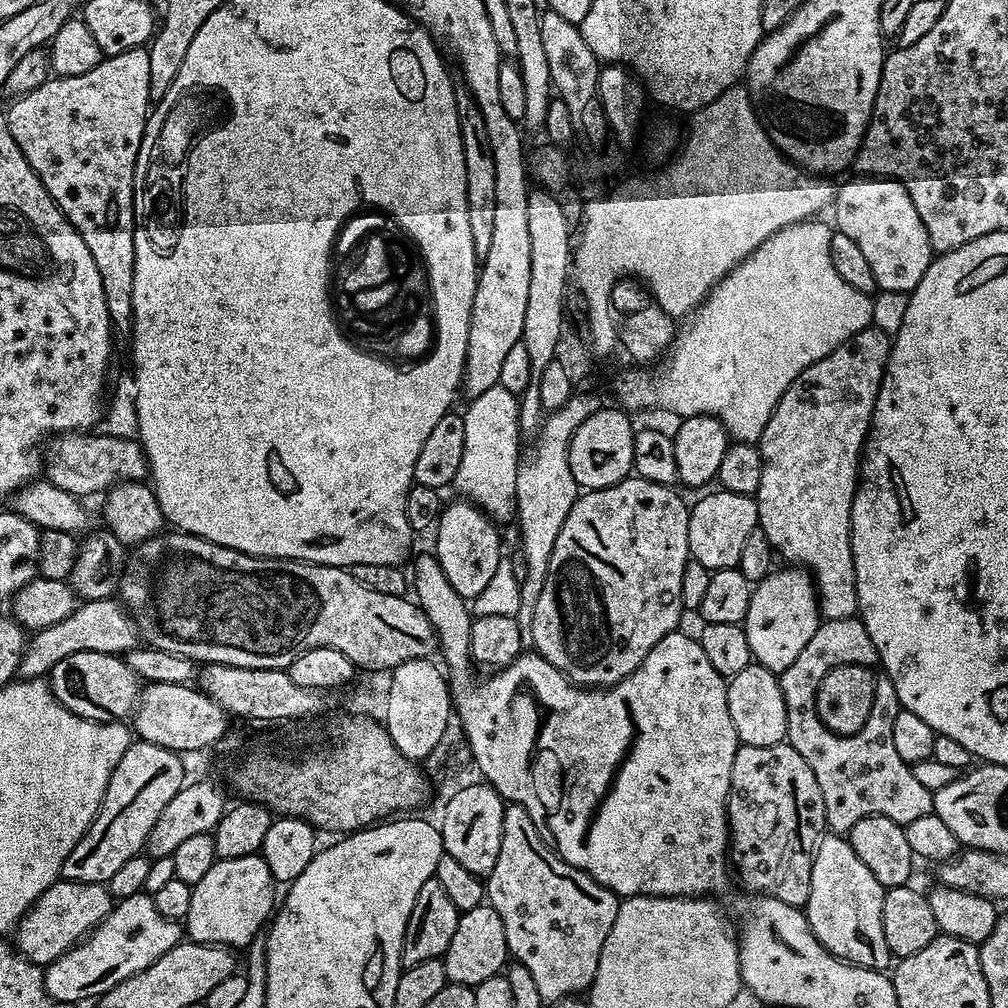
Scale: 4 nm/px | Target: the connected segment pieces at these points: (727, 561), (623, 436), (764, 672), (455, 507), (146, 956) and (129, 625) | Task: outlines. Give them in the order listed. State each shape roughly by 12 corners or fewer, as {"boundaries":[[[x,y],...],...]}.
{"boundaries":[[[708,490],[688,514],[688,555],[737,567],[755,496]],[[603,406],[568,443],[581,489],[633,471],[631,415]],[[753,662],[727,685],[740,743],[785,743],[779,675]],[[481,508],[443,509],[436,561],[465,602],[482,593],[502,557]],[[147,892],[44,968],[52,1000],[105,996],[181,943]],[[116,598],[77,603],[27,641],[19,675],[47,677],[70,654],[138,644]]]}

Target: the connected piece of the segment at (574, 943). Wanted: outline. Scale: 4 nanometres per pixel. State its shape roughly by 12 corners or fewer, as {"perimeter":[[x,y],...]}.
{"perimeter":[[504,810],[486,900],[545,1002],[591,989],[621,897]]}

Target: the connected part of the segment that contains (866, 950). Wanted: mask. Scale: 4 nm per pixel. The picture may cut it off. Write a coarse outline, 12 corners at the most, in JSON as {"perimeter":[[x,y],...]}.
{"perimeter":[[825,834],[806,915],[830,954],[863,968],[894,957],[886,889],[840,834]]}

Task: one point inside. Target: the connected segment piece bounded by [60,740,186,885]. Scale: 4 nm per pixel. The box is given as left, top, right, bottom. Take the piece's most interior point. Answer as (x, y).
(149, 776)

